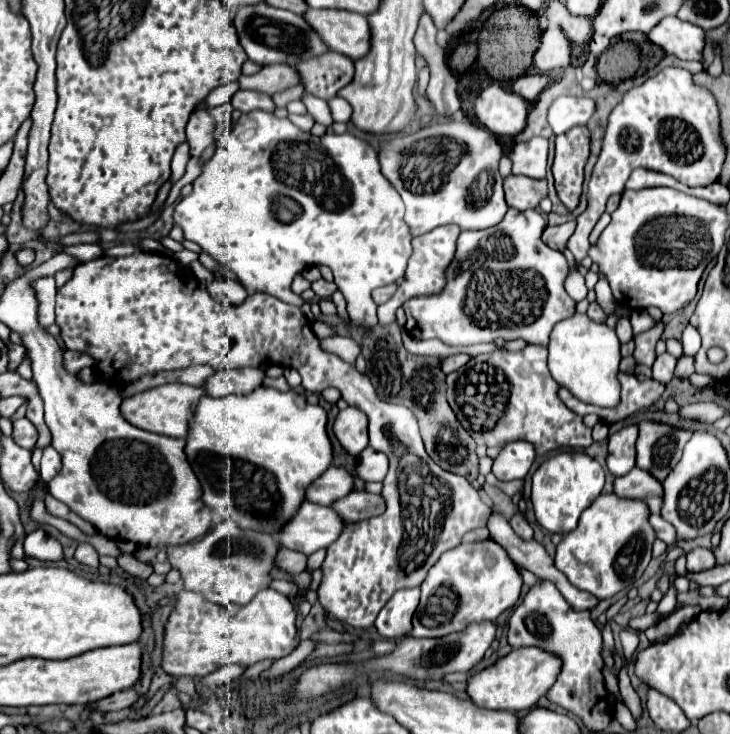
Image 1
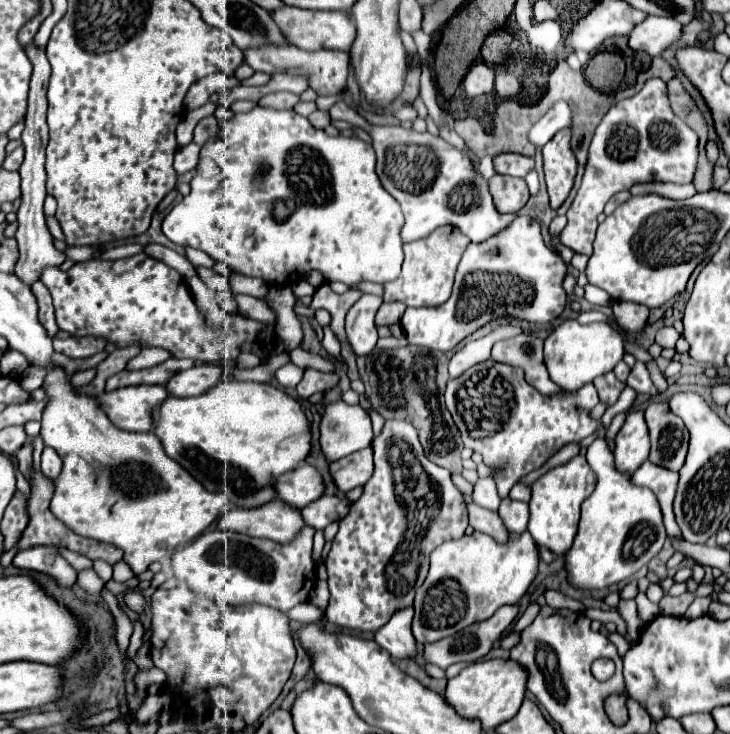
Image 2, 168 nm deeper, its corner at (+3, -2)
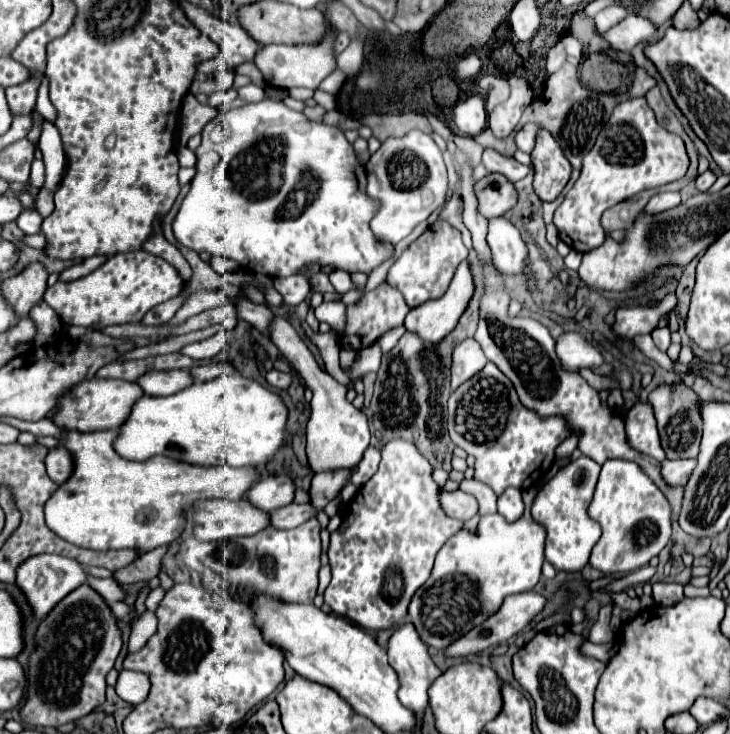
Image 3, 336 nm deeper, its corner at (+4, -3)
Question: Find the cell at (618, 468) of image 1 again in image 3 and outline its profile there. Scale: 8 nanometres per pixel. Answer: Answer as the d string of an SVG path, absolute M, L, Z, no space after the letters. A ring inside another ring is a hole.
M636 403L626 415L626 433L628 443L640 453L650 455L658 461L664 461L664 449L660 447L660 437L656 429L656 419L650 403Z

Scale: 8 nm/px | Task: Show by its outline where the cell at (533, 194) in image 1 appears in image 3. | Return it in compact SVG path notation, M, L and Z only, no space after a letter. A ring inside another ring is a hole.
M490 173L476 181L474 195L478 199L478 213L486 219L500 217L516 205L516 189L500 173Z

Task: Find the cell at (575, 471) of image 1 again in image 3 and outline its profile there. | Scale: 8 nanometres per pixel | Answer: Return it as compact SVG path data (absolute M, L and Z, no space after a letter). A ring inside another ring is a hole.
M580 457L576 461L570 461L564 465L538 493L534 505L532 505L532 517L544 525L548 537L546 537L546 559L554 565L558 571L582 571L588 565L590 551L600 539L600 525L590 519L588 505L594 495L594 487L600 475L600 465L592 461L590 457Z

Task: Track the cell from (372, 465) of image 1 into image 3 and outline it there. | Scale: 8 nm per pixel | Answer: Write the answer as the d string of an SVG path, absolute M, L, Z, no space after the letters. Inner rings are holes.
M342 469L342 471L332 471L332 473L316 473L312 477L312 485L310 485L310 505L314 509L324 509L324 497L330 501L334 499L334 495L340 493L340 489L344 487L344 483L348 481L350 471Z

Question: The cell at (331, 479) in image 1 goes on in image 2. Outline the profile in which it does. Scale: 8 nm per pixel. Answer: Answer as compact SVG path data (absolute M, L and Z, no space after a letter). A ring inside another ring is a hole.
M301 464L301 468L295 468L277 480L277 490L287 504L305 508L309 502L315 502L325 494L325 482L315 466Z

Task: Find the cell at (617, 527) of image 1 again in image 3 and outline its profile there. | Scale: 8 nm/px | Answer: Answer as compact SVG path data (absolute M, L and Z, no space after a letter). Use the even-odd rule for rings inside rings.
M608 459L602 465L588 515L602 525L602 537L592 549L590 565L612 575L630 573L648 565L648 561L666 547L672 535L668 499L636 463L626 459Z

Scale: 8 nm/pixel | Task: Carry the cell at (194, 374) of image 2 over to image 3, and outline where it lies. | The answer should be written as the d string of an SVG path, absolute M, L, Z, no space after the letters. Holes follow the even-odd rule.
M148 371L136 379L146 395L172 395L192 383L188 371Z

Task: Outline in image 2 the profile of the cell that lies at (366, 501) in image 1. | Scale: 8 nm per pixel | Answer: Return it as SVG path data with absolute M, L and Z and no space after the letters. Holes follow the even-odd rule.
M321 496L321 500L315 500L313 504L301 508L303 520L307 526L313 526L315 530L323 530L325 526L343 520L349 514L351 502L341 496Z

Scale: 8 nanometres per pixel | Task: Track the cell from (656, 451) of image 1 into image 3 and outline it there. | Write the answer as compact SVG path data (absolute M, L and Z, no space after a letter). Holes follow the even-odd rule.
M684 383L660 385L648 395L648 401L654 407L662 449L666 451L666 457L668 459L696 457L700 453L700 439L702 439L702 417L700 417L702 399L696 395L696 391L692 391Z

